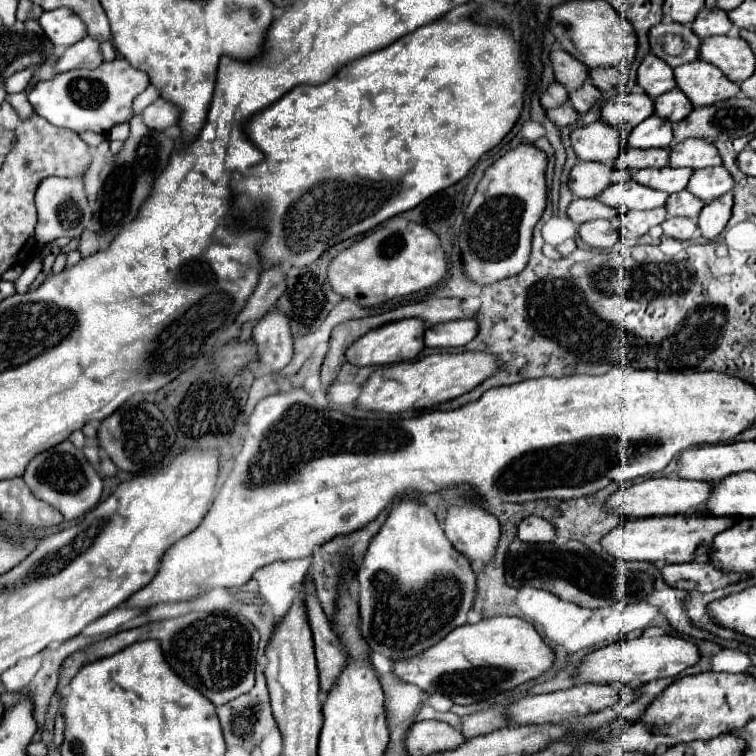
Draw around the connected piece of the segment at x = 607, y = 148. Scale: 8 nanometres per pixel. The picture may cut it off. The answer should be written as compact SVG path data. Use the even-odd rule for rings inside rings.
M592 122L588 126L576 128L570 134L572 148L578 156L578 160L590 160L600 164L612 164L616 160L616 154L620 154L622 138L630 132L630 126L614 128L604 122Z

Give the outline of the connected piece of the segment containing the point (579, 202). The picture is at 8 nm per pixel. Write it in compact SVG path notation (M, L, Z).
M576 198L568 206L566 214L574 224L580 226L580 224L596 220L596 218L612 220L614 216L620 214L620 210L612 210L612 206L602 206L602 202L596 198Z

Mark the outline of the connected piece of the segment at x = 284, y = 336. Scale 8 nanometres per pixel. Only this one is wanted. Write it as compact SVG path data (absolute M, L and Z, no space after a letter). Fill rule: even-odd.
M268 312L252 332L252 340L258 350L258 360L270 366L270 372L276 374L292 360L292 336L288 318L280 312Z

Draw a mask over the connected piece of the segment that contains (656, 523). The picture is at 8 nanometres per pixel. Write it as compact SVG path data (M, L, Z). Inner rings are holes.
M694 514L690 516L648 516L648 518L632 518L632 520L624 520L618 528L614 528L612 532L608 532L606 536L602 536L600 544L608 554L614 554L616 558L630 562L630 560L638 560L638 562L652 562L652 564L674 564L674 562L696 562L696 560L704 560L704 550L708 550L708 542L712 542L712 538L724 530L724 526L730 526L732 522L724 522L724 518L696 518Z

